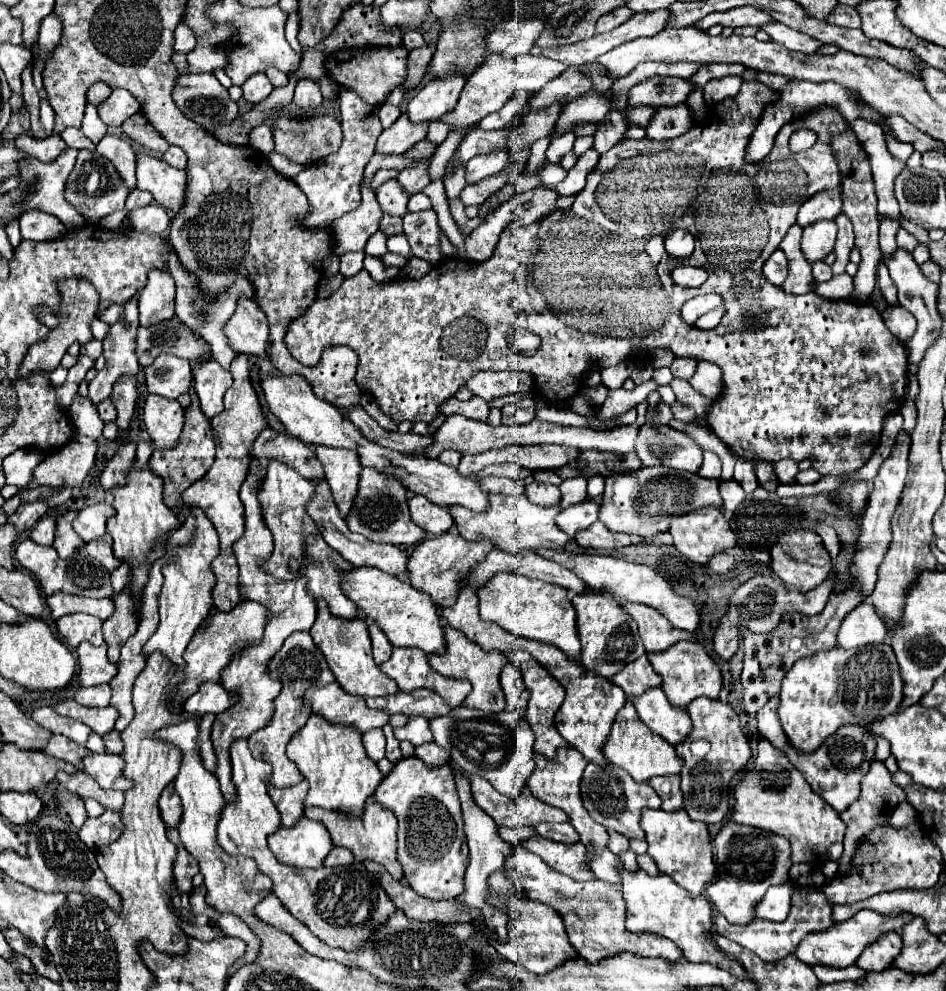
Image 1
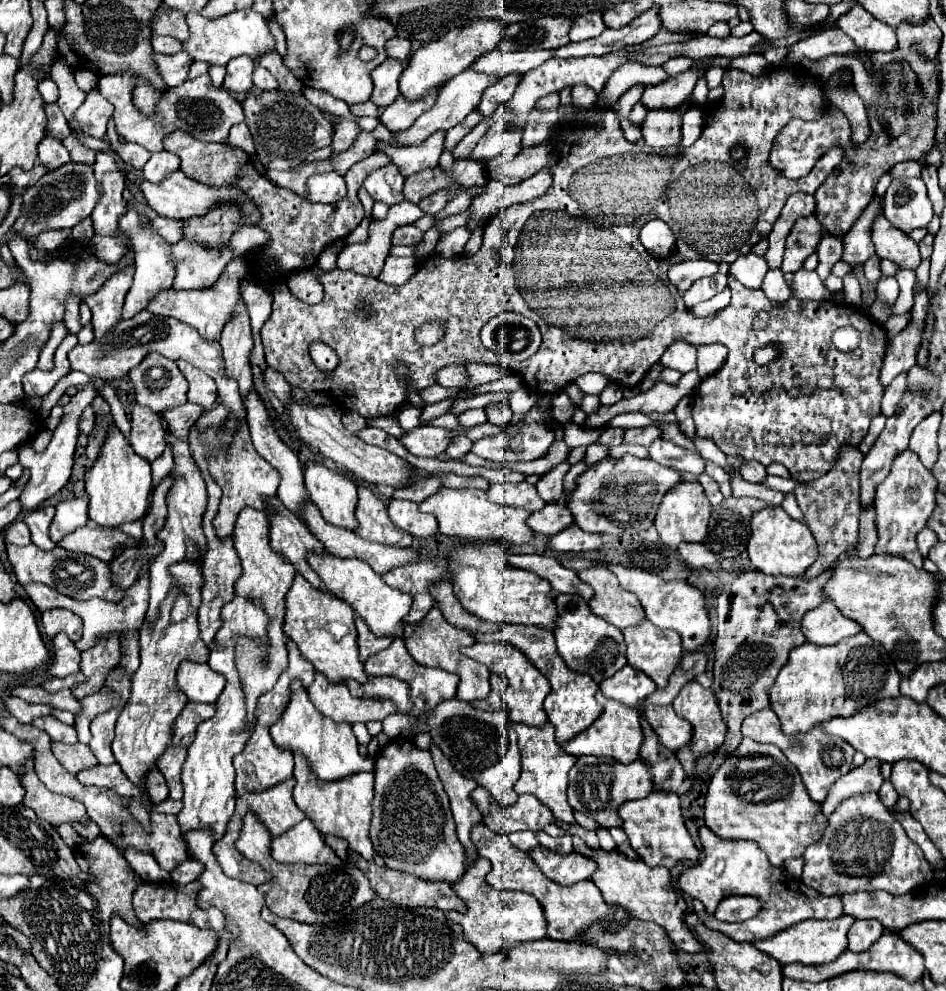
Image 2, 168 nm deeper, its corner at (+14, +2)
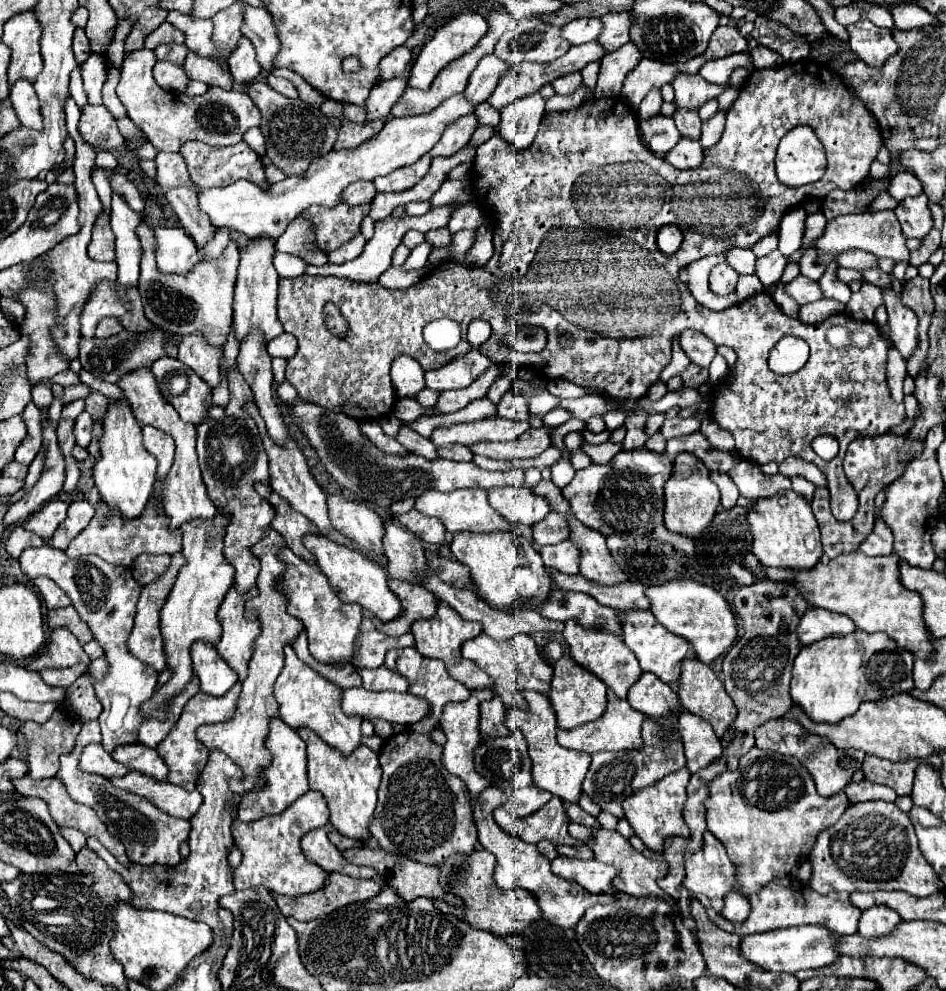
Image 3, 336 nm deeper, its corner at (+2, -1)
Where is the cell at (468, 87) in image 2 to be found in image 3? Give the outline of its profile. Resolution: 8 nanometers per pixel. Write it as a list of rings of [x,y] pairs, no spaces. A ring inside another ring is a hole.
[[[454,95],[446,99],[440,107],[436,107],[432,113],[426,115],[416,115],[416,117],[402,117],[402,119],[388,119],[384,129],[372,137],[370,141],[364,141],[362,145],[354,149],[332,149],[324,157],[318,157],[312,161],[312,165],[306,169],[304,175],[292,175],[286,177],[280,183],[274,183],[268,189],[260,189],[258,185],[240,179],[224,189],[204,189],[198,195],[200,209],[208,213],[210,221],[214,227],[230,227],[246,237],[274,237],[278,239],[284,231],[286,225],[298,217],[302,211],[306,211],[312,205],[320,207],[334,207],[342,203],[342,191],[346,185],[354,181],[364,181],[364,179],[376,179],[380,175],[388,175],[398,167],[412,165],[418,161],[424,153],[428,153],[442,137],[444,129],[448,123],[456,121],[458,117],[464,117],[468,113],[474,113],[476,105],[466,101],[466,97]]]

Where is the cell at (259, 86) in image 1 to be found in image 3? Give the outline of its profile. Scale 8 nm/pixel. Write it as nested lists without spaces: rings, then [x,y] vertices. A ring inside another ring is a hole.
[[[240,37],[236,49],[228,57],[228,69],[236,83],[250,83],[260,73],[260,63],[256,61],[256,53],[248,37]]]

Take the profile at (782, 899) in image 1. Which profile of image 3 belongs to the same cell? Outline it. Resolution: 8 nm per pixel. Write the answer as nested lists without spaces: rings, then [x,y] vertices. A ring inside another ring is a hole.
[[[730,891],[724,895],[724,909],[720,911],[724,919],[740,923],[744,917],[748,917],[748,899],[736,891]]]

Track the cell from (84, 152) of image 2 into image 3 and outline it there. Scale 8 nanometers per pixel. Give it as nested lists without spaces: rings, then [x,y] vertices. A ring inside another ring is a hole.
[[[98,151],[96,153],[98,157],[96,157],[96,165],[100,167],[100,169],[106,169],[106,171],[112,171],[116,165],[118,165],[118,161],[116,161],[116,157],[112,155],[112,153],[108,153],[108,151]]]

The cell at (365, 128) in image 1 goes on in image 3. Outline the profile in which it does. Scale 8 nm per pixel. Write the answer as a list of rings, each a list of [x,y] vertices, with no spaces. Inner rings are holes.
[[[358,181],[344,189],[342,199],[348,205],[364,205],[364,203],[372,201],[374,195],[376,195],[376,187],[372,181]]]

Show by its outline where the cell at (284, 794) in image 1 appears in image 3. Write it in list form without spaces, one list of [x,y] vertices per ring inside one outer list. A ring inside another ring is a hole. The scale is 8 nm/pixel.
[[[316,791],[304,793],[298,801],[294,801],[292,807],[288,807],[280,815],[268,815],[252,823],[242,823],[234,819],[232,837],[242,851],[242,863],[234,869],[234,887],[248,889],[264,885],[272,893],[282,895],[306,895],[322,889],[326,885],[328,873],[310,859],[306,859],[300,847],[300,839],[308,831],[324,827],[326,823],[328,823],[328,805],[324,797],[320,797],[320,793]]]

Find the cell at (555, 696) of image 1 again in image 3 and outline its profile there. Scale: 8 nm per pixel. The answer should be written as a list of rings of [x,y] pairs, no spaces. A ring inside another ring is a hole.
[[[480,633],[478,637],[474,637],[462,645],[462,657],[478,663],[478,667],[490,675],[492,685],[494,685],[494,695],[502,697],[502,703],[506,707],[520,705],[524,709],[526,701],[520,693],[522,689],[534,689],[540,693],[550,691],[552,667],[542,659],[532,635],[516,635],[510,643],[510,641],[496,641],[496,639],[488,637],[486,633]]]

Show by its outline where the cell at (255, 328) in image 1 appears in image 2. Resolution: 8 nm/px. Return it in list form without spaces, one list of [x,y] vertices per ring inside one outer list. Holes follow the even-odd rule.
[[[236,258],[228,264],[228,270],[224,270],[224,274],[220,276],[220,280],[216,282],[214,290],[186,290],[186,292],[176,292],[176,290],[164,290],[164,294],[160,294],[160,298],[156,298],[156,302],[148,304],[148,310],[152,310],[152,314],[160,314],[160,316],[172,316],[192,328],[198,330],[198,334],[204,340],[220,340],[222,328],[224,324],[232,318],[234,308],[238,306],[240,300],[240,276],[246,276],[248,266],[242,258]]]

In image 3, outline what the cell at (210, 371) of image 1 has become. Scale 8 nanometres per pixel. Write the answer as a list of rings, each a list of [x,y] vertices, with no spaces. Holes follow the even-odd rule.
[[[190,333],[180,341],[178,359],[194,369],[210,387],[216,387],[220,383],[220,351],[202,333]]]

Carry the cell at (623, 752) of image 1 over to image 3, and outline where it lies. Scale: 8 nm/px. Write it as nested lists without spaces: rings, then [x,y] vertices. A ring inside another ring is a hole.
[[[612,689],[606,691],[608,695],[608,703],[606,703],[606,711],[602,713],[602,717],[578,725],[574,729],[560,729],[556,731],[558,743],[564,745],[566,749],[576,749],[576,751],[584,751],[584,753],[596,753],[596,751],[624,751],[624,749],[640,749],[642,745],[642,737],[640,737],[640,729],[642,729],[642,721],[644,715],[636,709],[632,709],[628,705],[626,699],[618,699]]]

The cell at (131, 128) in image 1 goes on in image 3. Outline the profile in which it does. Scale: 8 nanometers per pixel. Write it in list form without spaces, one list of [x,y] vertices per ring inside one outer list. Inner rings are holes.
[[[136,49],[128,53],[124,57],[124,65],[120,67],[122,77],[116,87],[116,93],[124,103],[128,117],[134,121],[138,129],[142,129],[146,139],[156,149],[176,153],[186,141],[192,141],[192,139],[198,139],[210,145],[234,145],[242,139],[242,135],[248,129],[260,125],[260,109],[254,105],[248,93],[210,87],[200,97],[188,97],[184,93],[174,93],[170,97],[170,91],[160,89],[152,77],[152,67],[156,61],[154,51],[148,51],[148,49]]]

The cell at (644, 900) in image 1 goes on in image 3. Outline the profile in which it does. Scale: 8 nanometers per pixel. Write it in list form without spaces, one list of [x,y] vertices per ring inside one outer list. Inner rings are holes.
[[[570,823],[568,825],[568,833],[572,837],[576,837],[576,839],[584,839],[584,843],[596,853],[596,859],[600,859],[604,863],[610,863],[610,865],[616,865],[620,869],[620,875],[616,877],[612,887],[620,889],[620,891],[624,891],[628,895],[640,897],[640,895],[648,893],[646,887],[656,887],[656,879],[662,879],[668,873],[668,863],[662,857],[654,857],[654,859],[644,857],[640,851],[636,851],[628,843],[628,839],[624,839],[616,831],[608,831],[604,827],[592,827],[590,829],[590,827],[584,827],[584,825],[578,825],[578,823]]]

